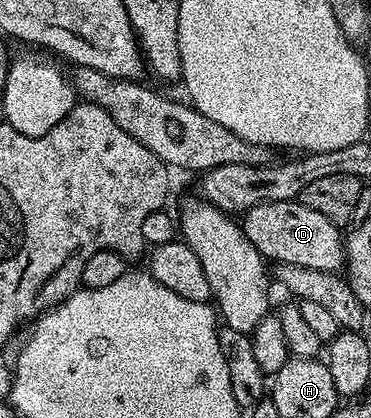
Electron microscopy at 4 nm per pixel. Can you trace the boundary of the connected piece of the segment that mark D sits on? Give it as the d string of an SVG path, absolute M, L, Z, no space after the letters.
M301 200L259 203L242 215L241 223L243 233L266 261L275 260L274 263L277 264L305 266L306 269L317 269L322 272L337 272L344 267L345 242L340 227L317 210L305 206Z

